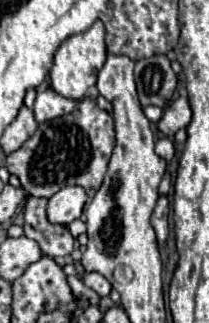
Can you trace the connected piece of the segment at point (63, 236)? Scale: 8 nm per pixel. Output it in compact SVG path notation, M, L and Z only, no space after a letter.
M26 198L24 206L24 234L38 242L40 250L52 258L68 256L72 252L74 236L64 224L52 224L46 216L46 198Z

